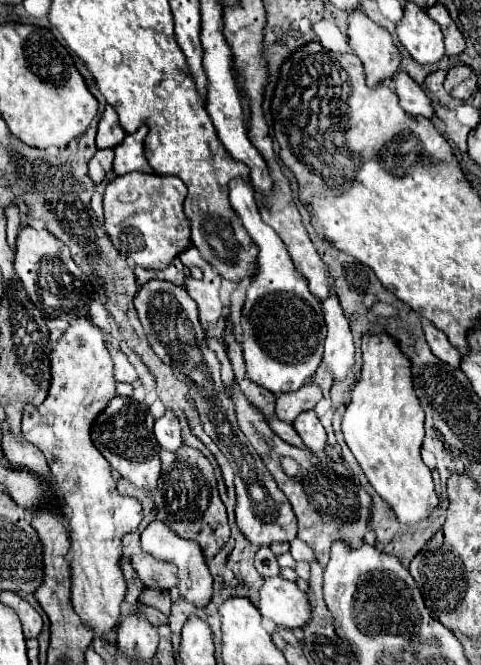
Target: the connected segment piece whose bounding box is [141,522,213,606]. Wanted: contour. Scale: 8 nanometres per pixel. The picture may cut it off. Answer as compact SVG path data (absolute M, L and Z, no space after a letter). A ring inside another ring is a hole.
M151 522L141 532L141 542L145 552L153 554L159 560L173 562L179 568L179 590L185 600L193 602L195 606L207 606L207 602L211 600L211 590L213 590L213 576L209 574L209 568L203 558L203 550L201 546L197 546L197 542L177 538L177 534L173 534L165 522Z

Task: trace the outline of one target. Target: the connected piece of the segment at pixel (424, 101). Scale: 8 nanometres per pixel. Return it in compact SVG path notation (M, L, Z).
M399 72L393 82L395 82L395 92L399 96L399 104L403 110L407 110L413 116L425 116L425 118L435 116L431 98L409 74Z

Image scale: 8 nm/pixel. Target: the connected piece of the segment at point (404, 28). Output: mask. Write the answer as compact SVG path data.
M413 2L405 4L403 18L397 22L397 36L419 64L433 64L445 54L441 28Z

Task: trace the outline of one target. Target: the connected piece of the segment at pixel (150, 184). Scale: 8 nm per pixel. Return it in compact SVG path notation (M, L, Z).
M129 172L115 176L105 190L105 232L121 256L131 258L141 268L165 270L169 262L191 246L189 218L183 212L187 188L177 176Z

